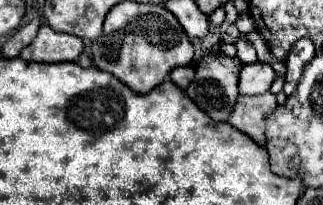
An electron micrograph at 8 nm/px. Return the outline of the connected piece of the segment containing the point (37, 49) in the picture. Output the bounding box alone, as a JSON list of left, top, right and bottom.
[20,25,84,63]

